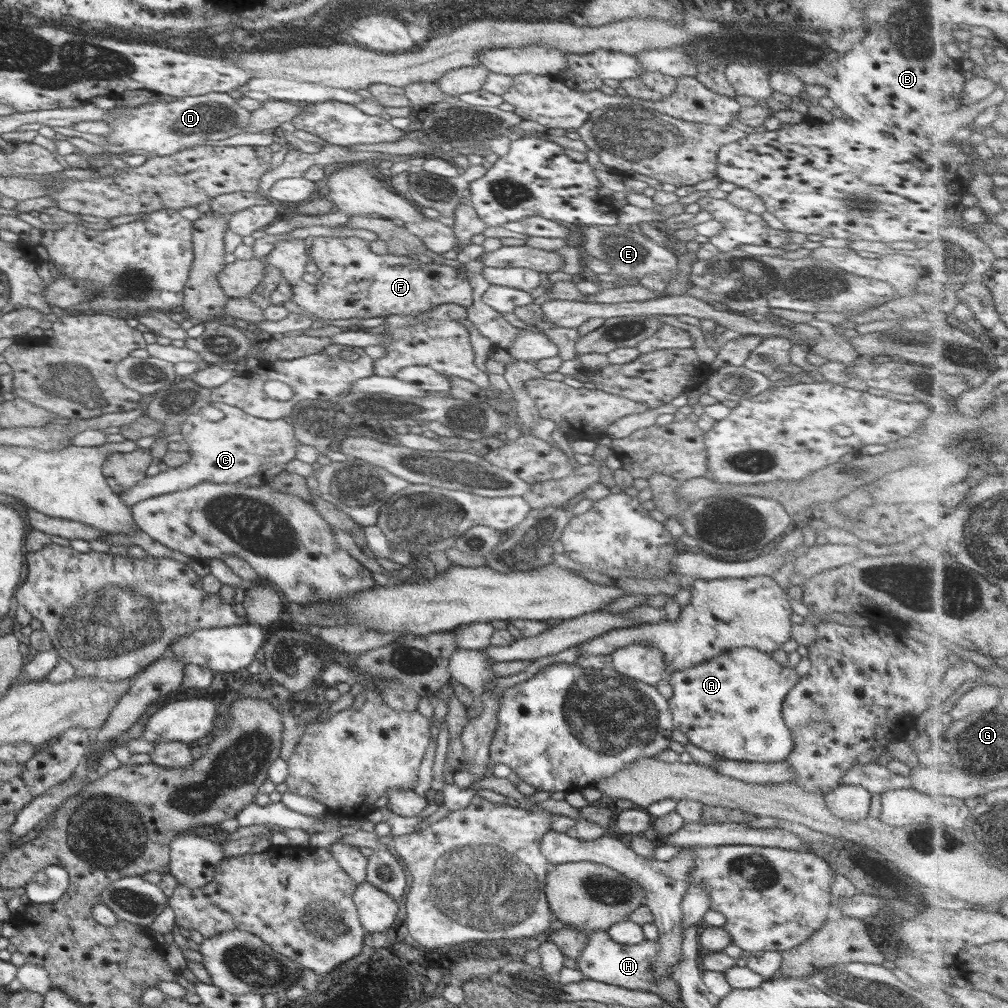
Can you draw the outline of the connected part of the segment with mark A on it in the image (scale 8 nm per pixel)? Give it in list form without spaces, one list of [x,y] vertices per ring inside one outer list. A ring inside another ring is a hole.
[[[739,647],[719,656],[673,672],[668,678],[671,685],[671,698],[668,708],[672,715],[674,729],[685,734],[693,746],[719,756],[725,760],[751,763],[779,763],[785,761],[793,749],[792,737],[781,717],[781,703],[789,689],[795,686],[799,676],[793,668],[783,667],[771,659],[768,653],[755,648]]]

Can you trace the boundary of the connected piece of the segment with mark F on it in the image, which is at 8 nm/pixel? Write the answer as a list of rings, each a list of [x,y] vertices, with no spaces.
[[[313,238],[308,257],[315,263],[323,276],[309,288],[292,292],[290,301],[306,315],[313,315],[315,319],[328,322],[330,320],[345,320],[350,318],[367,319],[387,317],[390,315],[416,316],[441,304],[455,304],[467,309],[472,304],[472,290],[463,273],[449,266],[442,266],[433,261],[431,264],[422,264],[413,256],[396,256],[385,253],[378,255],[370,251],[363,239],[355,238]]]

